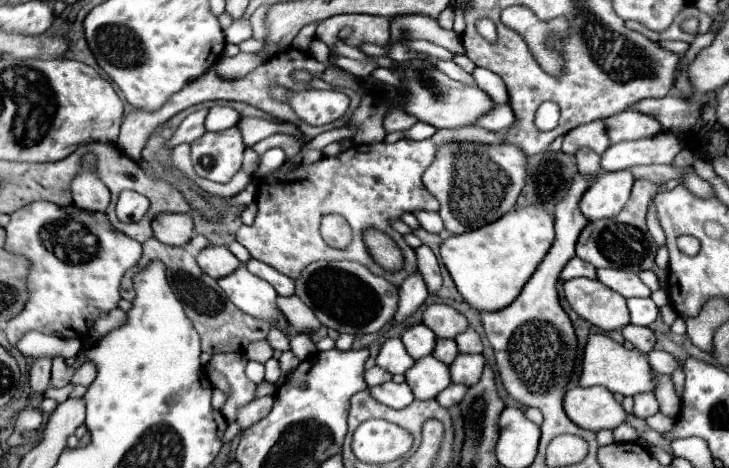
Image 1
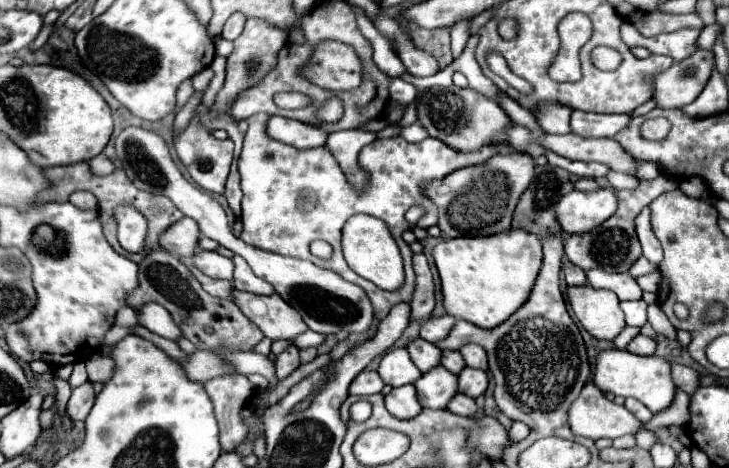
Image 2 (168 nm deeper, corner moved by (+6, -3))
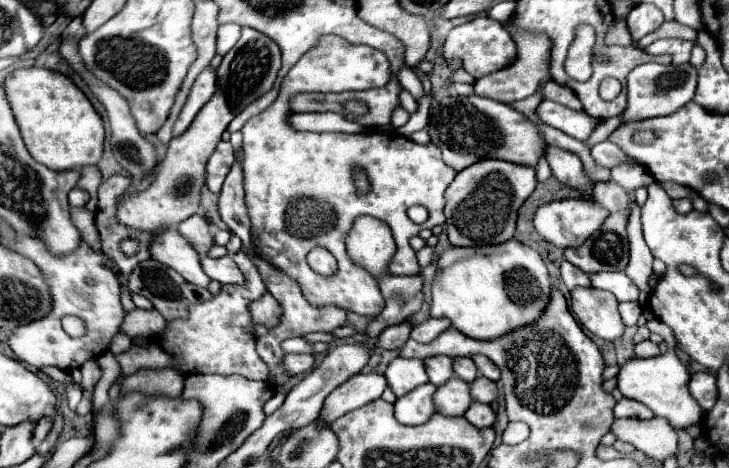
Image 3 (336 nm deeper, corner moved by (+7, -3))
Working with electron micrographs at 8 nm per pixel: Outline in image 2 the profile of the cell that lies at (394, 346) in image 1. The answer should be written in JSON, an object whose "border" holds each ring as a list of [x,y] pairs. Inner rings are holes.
{"border":[[[404,347],[402,349],[390,349],[382,357],[378,373],[384,379],[384,383],[388,383],[392,387],[414,383],[422,375],[418,371],[418,367],[410,361],[410,355],[408,355],[408,351]]]}

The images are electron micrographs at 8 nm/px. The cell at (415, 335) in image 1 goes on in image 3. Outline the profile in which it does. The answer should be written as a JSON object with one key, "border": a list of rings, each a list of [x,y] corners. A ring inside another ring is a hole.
{"border":[[[429,357],[425,359],[425,369],[429,375],[429,381],[433,385],[443,385],[453,377],[453,359],[449,357]]]}

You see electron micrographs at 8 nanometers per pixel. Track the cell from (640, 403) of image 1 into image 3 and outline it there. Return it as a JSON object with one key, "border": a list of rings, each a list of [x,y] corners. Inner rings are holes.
{"border":[[[621,399],[617,401],[615,409],[613,409],[615,417],[617,419],[623,419],[623,417],[637,417],[637,419],[651,419],[653,417],[653,411],[649,407],[645,407],[643,403],[639,401],[633,401],[633,399]]]}

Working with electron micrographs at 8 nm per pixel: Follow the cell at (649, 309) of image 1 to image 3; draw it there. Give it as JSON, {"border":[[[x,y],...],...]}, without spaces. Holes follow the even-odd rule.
{"border":[[[619,303],[619,313],[625,325],[637,325],[637,319],[641,315],[639,303]]]}

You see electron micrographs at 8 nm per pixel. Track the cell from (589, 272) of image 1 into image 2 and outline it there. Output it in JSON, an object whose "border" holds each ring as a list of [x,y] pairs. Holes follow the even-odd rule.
{"border":[[[564,261],[564,275],[566,275],[568,285],[584,285],[586,283],[586,273],[570,261]]]}

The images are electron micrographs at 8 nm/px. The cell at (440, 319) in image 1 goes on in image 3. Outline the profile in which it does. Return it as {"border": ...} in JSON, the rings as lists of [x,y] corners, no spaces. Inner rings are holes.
{"border":[[[427,319],[425,323],[411,329],[411,339],[415,339],[417,343],[429,343],[449,327],[451,327],[449,319]]]}

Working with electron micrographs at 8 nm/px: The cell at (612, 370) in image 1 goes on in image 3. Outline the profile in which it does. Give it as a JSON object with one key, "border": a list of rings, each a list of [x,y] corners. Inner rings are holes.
{"border":[[[667,351],[665,355],[649,357],[649,359],[631,359],[627,361],[619,375],[617,375],[617,387],[621,389],[623,397],[635,399],[646,405],[657,415],[671,421],[675,429],[687,429],[693,425],[701,425],[705,417],[705,409],[691,397],[689,393],[689,371],[679,361],[675,351]]]}

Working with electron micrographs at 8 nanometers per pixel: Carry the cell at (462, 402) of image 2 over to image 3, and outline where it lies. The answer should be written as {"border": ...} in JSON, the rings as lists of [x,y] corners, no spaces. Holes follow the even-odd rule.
{"border":[[[473,403],[469,407],[469,411],[465,413],[465,419],[469,423],[473,423],[475,427],[493,427],[493,423],[495,423],[495,411],[491,409],[491,405]]]}

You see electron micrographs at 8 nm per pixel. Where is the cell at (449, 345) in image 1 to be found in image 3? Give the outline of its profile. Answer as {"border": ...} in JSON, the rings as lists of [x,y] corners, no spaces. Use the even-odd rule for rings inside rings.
{"border":[[[469,357],[453,359],[453,369],[455,369],[455,375],[467,383],[473,383],[477,379],[477,367]]]}

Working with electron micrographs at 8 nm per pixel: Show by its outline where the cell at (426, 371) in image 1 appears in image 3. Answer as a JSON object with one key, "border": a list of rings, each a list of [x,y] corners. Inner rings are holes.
{"border":[[[459,377],[449,379],[445,385],[437,387],[433,395],[435,407],[445,417],[463,417],[469,409],[469,403],[473,403],[469,395],[469,383],[465,383]]]}

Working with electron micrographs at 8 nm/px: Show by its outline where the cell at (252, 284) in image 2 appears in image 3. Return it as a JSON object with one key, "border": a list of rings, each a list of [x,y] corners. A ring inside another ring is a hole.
{"border":[[[239,251],[233,261],[245,275],[243,285],[223,285],[221,291],[205,303],[195,303],[189,307],[185,319],[167,321],[165,333],[151,339],[149,345],[133,343],[129,351],[115,355],[121,375],[133,375],[139,369],[181,369],[185,375],[197,373],[219,373],[219,375],[241,375],[247,379],[267,379],[267,365],[255,351],[255,329],[253,325],[243,325],[243,305],[259,299],[267,289],[257,271],[253,259]]]}

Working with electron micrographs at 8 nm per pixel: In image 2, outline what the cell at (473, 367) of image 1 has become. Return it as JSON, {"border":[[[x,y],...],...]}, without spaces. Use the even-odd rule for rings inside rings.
{"border":[[[464,367],[458,375],[458,391],[476,399],[480,397],[488,387],[488,377],[484,371],[478,371],[474,367]]]}

